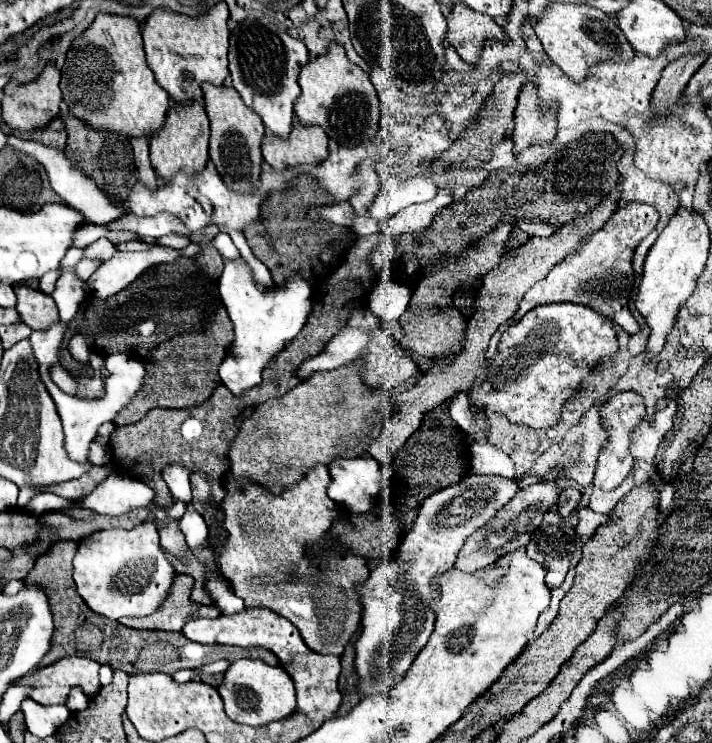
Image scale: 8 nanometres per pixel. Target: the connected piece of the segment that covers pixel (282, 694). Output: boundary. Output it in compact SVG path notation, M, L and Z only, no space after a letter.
M240 659L234 661L228 671L224 671L224 681L218 687L218 693L224 701L226 715L244 725L262 727L282 717L288 717L296 709L296 691L294 681L278 665L272 667L260 659Z

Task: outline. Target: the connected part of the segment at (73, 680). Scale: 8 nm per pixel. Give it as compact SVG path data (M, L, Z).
M64 657L44 669L34 671L28 677L22 677L18 683L34 685L30 693L32 699L40 705L64 705L68 697L68 689L74 685L82 685L86 695L94 697L100 685L98 681L100 663L88 657Z

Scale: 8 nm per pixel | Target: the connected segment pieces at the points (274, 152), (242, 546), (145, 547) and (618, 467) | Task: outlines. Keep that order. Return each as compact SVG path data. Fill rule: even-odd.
M294 123L286 141L266 133L262 155L264 161L276 171L288 171L298 165L320 165L328 157L328 135L320 127Z
M316 465L300 483L288 487L286 493L282 493L280 497L274 497L266 493L264 487L252 483L246 483L244 489L238 489L230 475L224 475L224 487L228 495L222 503L222 527L230 533L230 537L222 543L222 549L218 553L218 567L222 575L232 581L234 593L244 599L246 607L268 607L292 621L312 651L322 655L342 655L346 643L350 641L360 623L362 607L356 589L360 583L364 583L364 579L368 579L370 571L364 557L354 555L350 547L344 547L338 539L330 537L334 519L340 519L336 503L328 497L330 479L332 477L328 475L328 469L324 465ZM316 545L328 551L326 563L314 565L312 559L306 555L308 547Z
M150 523L136 525L130 531L94 531L78 543L74 557L74 583L80 597L92 611L112 621L154 613L166 599L172 577L174 567L166 561L160 549L158 531Z
M624 391L624 393L616 393L612 395L608 401L604 401L600 407L600 423L602 427L608 431L608 443L604 443L604 451L600 451L598 455L598 477L608 477L608 491L618 487L632 471L634 467L634 459L632 455L628 455L628 447L630 447L630 435L636 429L636 423L640 423L640 419L644 419L644 399L640 399L640 395L632 393L632 391Z

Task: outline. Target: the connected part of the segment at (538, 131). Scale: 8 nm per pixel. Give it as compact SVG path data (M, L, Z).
M526 83L518 95L518 105L514 111L514 153L528 149L536 143L548 145L556 135L556 115L552 111L542 111L538 107L536 87Z

